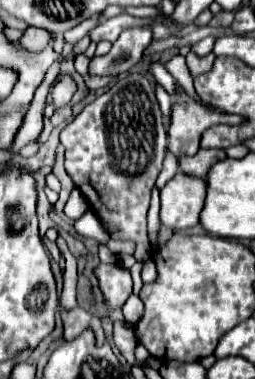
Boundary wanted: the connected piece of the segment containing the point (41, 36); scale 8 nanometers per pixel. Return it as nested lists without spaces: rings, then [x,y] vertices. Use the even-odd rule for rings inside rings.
[[[27,28],[25,34],[17,40],[17,44],[29,52],[41,52],[51,44],[53,36],[49,34],[49,30],[43,28]]]

